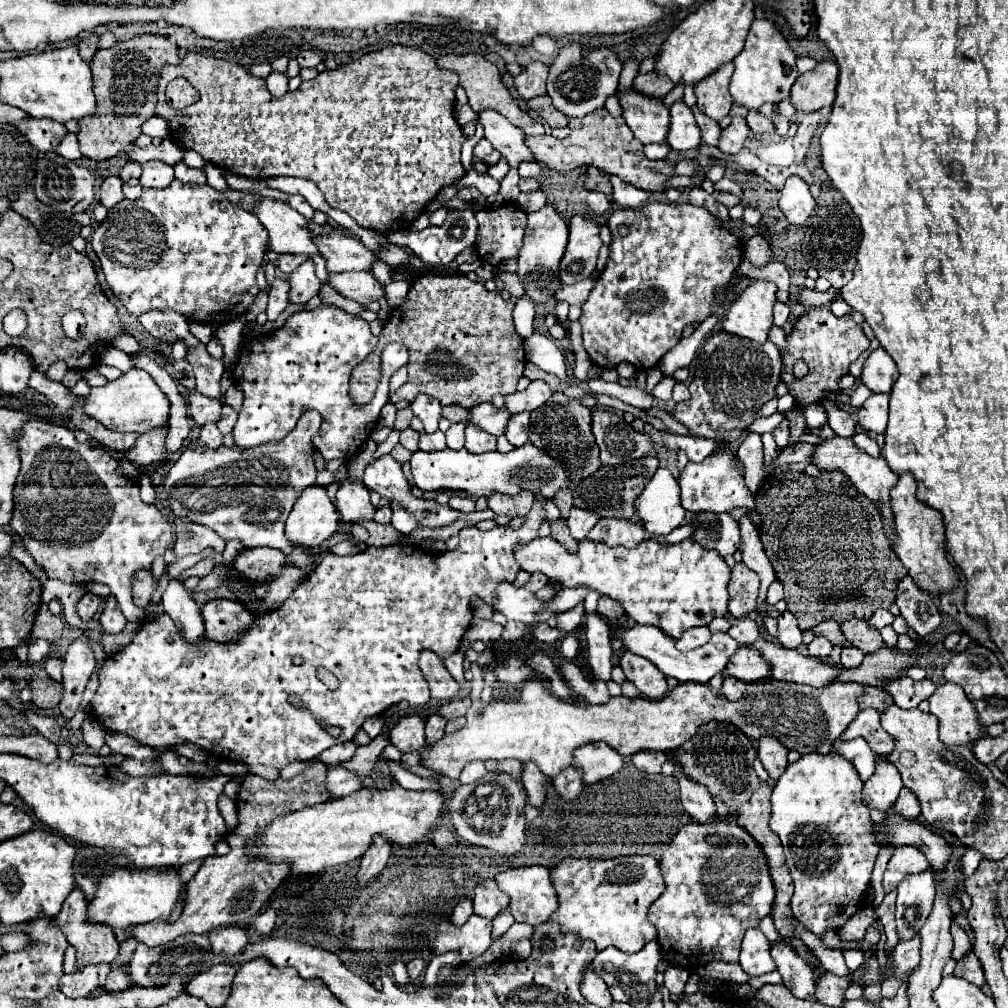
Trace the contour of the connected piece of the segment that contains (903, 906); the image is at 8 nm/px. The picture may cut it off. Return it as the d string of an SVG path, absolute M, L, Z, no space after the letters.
M931 870L921 874L909 874L897 886L897 932L901 940L913 938L931 914L931 906L935 900L935 880Z

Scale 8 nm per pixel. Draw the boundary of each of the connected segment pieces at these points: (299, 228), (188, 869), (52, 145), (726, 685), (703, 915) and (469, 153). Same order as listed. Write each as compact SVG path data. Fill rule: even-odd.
M259 198L259 206L255 206L255 214L261 220L261 224L267 228L269 232L269 242L267 248L277 252L277 254L319 254L315 242L311 240L313 234L307 228L307 218L297 214L297 210L291 210L285 202L273 200L273 198Z
M204 859L196 860L180 867L179 874L183 884L186 884L193 878L200 866L204 863Z
M25 118L23 122L15 124L21 134L31 142L31 146L39 152L51 152L57 148L61 138L67 134L65 126L55 120L35 120Z
M723 676L723 696L729 700L739 700L745 692L745 682L735 680L733 676Z
M735 818L715 820L711 824L689 822L671 840L659 866L667 890L649 908L647 918L657 926L657 942L661 946L663 960L671 966L683 966L685 970L705 966L713 960L739 962L739 948L745 930L755 928L761 918L771 914L775 898L775 886L769 878L761 846L735 822Z
M477 126L477 132L475 132L469 140L465 140L465 144L463 144L461 164L463 164L463 168L465 168L465 174L467 174L467 172L469 172L469 168L471 168L471 160L473 160L473 146L475 146L481 138L483 138L483 130L481 130L481 126Z

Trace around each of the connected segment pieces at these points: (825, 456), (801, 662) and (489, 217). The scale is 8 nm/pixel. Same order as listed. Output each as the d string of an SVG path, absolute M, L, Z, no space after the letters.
M833 436L833 438L823 438L815 444L815 454L811 456L811 464L815 464L821 472L843 472L851 482L853 486L863 494L867 496L869 500L873 500L875 504L879 504L883 508L883 530L885 530L885 536L893 542L895 534L891 530L891 510L889 510L889 490L897 484L895 482L895 472L887 466L885 458L871 458L867 452L859 450L855 446L853 440L847 440L847 438L839 438L839 436Z
M759 638L755 644L749 646L759 650L763 658L771 662L771 676L775 680L789 680L813 688L823 688L835 682L841 674L841 668L837 664L827 664L823 660L803 656L797 650L783 648L781 644L773 644L763 638Z
M503 204L499 208L483 208L477 212L477 252L479 258L497 266L507 258L517 258L527 214L517 204Z

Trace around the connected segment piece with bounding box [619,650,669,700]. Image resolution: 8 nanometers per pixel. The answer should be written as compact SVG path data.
M623 650L619 656L619 666L625 672L625 678L629 682L633 682L643 696L651 698L651 700L659 700L667 694L667 682L665 682L665 674L657 670L657 666L653 666L649 660L631 654L629 650Z

